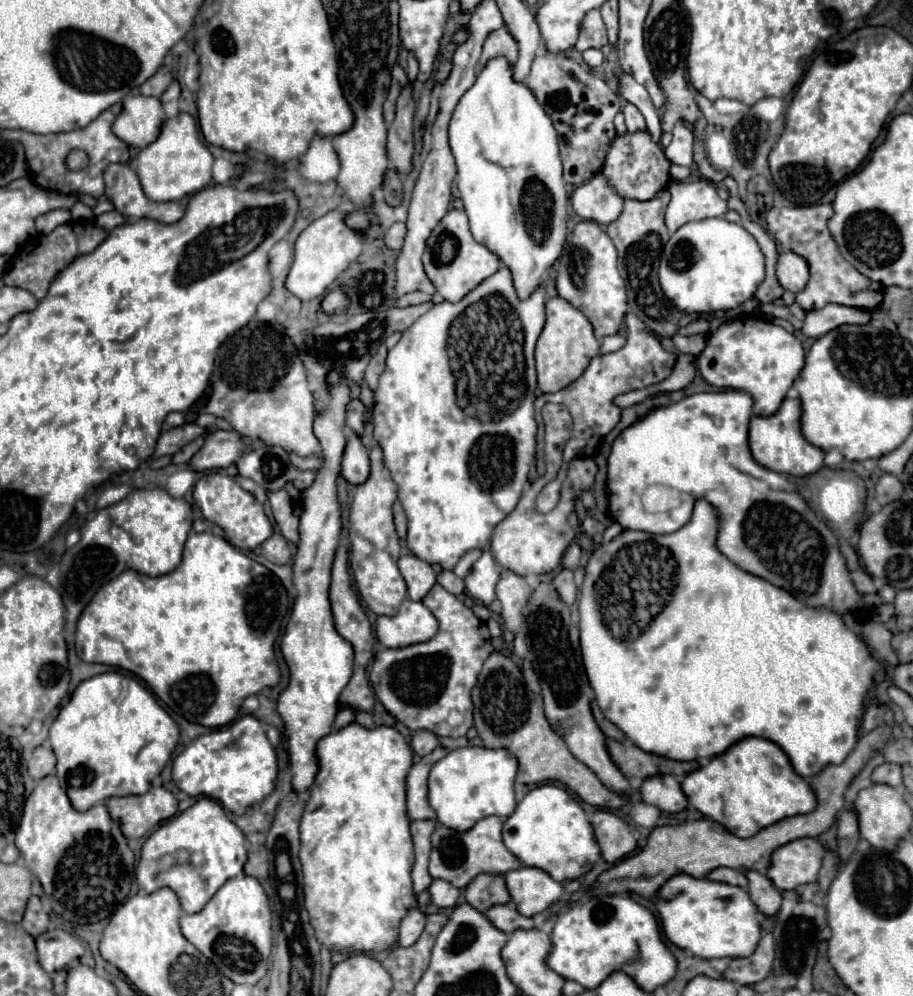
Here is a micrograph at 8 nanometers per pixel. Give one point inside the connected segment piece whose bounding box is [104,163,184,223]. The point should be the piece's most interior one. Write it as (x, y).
(122, 186)

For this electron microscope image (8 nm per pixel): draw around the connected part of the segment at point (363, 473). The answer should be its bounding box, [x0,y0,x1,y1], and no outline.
[342,435,370,485]

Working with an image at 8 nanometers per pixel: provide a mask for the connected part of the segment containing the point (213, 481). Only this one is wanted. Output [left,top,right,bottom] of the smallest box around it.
[194,473,274,551]

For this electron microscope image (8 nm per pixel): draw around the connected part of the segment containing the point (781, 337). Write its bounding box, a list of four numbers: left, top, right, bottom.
[696,317,804,415]

